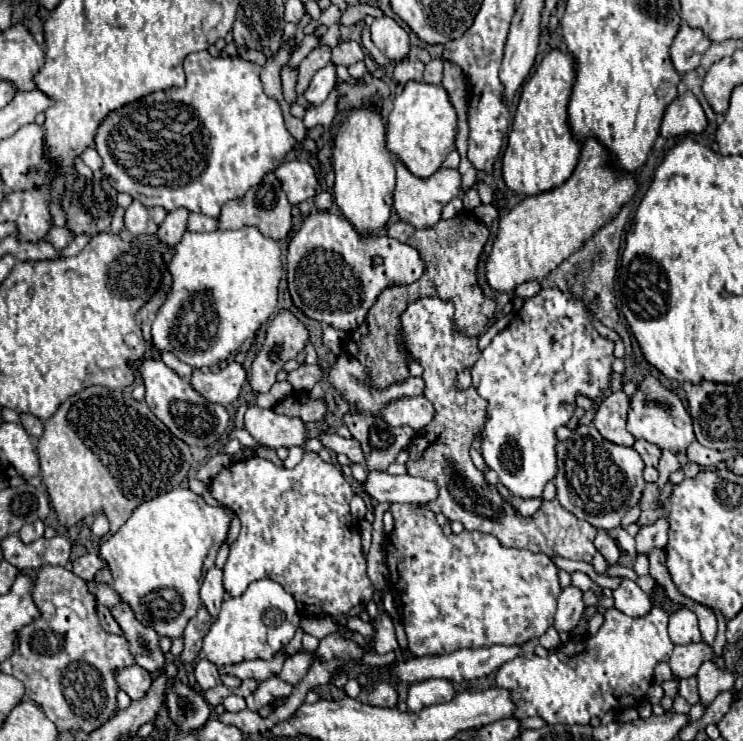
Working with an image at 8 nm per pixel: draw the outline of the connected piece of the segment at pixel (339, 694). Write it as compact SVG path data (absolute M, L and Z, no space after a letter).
M323 684L323 686L317 686L317 688L313 688L317 694L319 694L319 698L321 700L339 700L339 698L343 698L343 696L347 696L345 692L343 692L343 688L337 688L335 684Z

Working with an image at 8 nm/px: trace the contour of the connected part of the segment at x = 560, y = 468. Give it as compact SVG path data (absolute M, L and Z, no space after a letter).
M579 424L573 436L557 442L557 474L553 478L557 498L577 518L587 520L595 528L611 530L619 526L627 510L631 510L643 492L643 460L627 446L605 440L593 426Z

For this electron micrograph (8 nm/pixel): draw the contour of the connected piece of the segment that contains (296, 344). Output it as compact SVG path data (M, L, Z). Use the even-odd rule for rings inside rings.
M281 310L267 326L265 340L251 364L251 388L267 392L277 372L287 360L295 358L309 340L307 326L289 310Z

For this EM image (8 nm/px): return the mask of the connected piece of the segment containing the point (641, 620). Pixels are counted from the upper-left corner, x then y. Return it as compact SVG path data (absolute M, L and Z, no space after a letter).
M609 608L603 618L603 626L595 636L571 640L545 658L535 656L529 660L525 656L517 656L497 670L495 684L503 684L505 688L515 688L515 692L519 692L519 708L515 710L515 716L521 720L527 716L541 716L547 724L589 724L593 716L601 718L607 714L613 704L617 710L635 708L647 698L647 688L653 682L657 662L667 662L673 652L674 644L667 634L669 614L661 608L651 608L649 614L631 618L617 608Z

